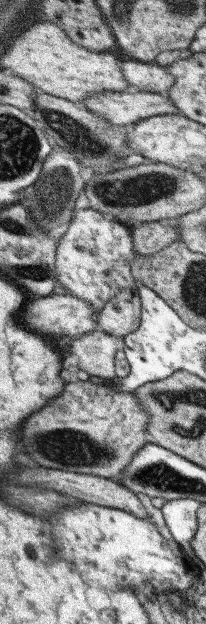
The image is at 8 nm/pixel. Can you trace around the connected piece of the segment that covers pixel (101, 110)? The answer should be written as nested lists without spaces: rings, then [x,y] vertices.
[[[104,92],[82,100],[87,110],[103,116],[109,124],[128,127],[133,122],[155,115],[179,114],[174,103],[164,93]]]

